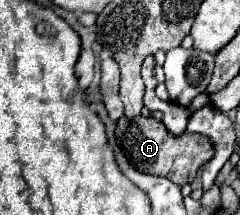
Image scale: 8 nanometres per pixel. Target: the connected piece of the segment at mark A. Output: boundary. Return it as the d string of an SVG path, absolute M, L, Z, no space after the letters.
M122 117L116 123L116 137L118 137L124 153L128 153L128 161L138 171L162 175L176 185L190 183L196 177L198 169L212 157L212 145L204 135L186 131L186 133L176 137L176 135L168 133L164 123L156 121L154 117L150 117L150 119L138 117L134 121L126 121L126 117Z

